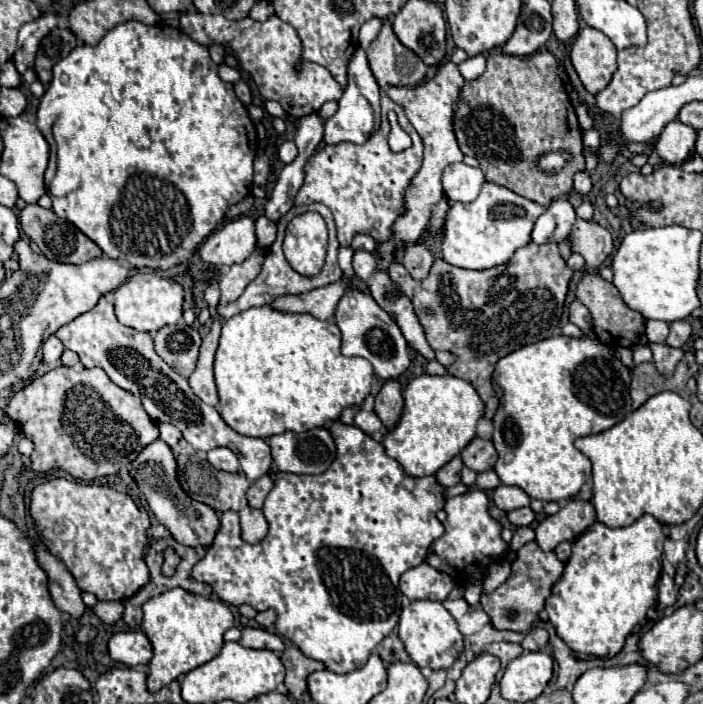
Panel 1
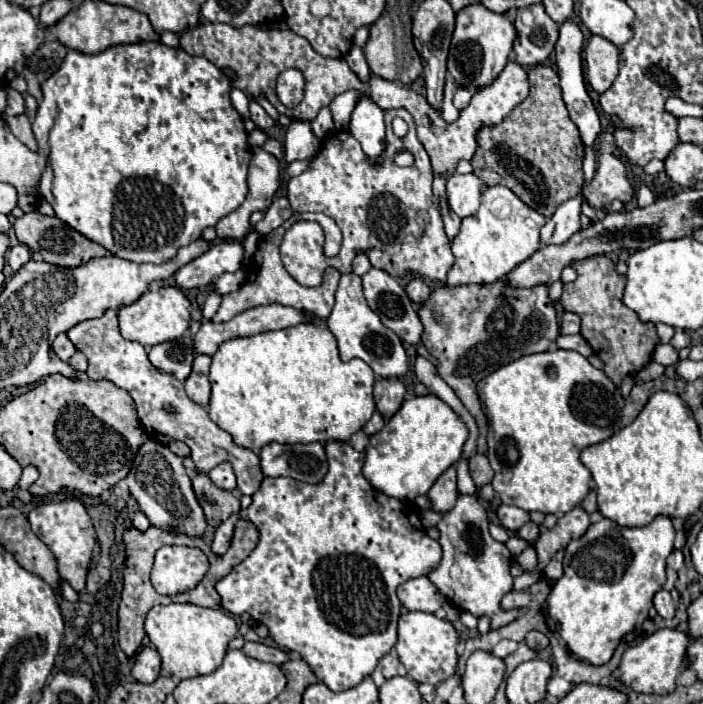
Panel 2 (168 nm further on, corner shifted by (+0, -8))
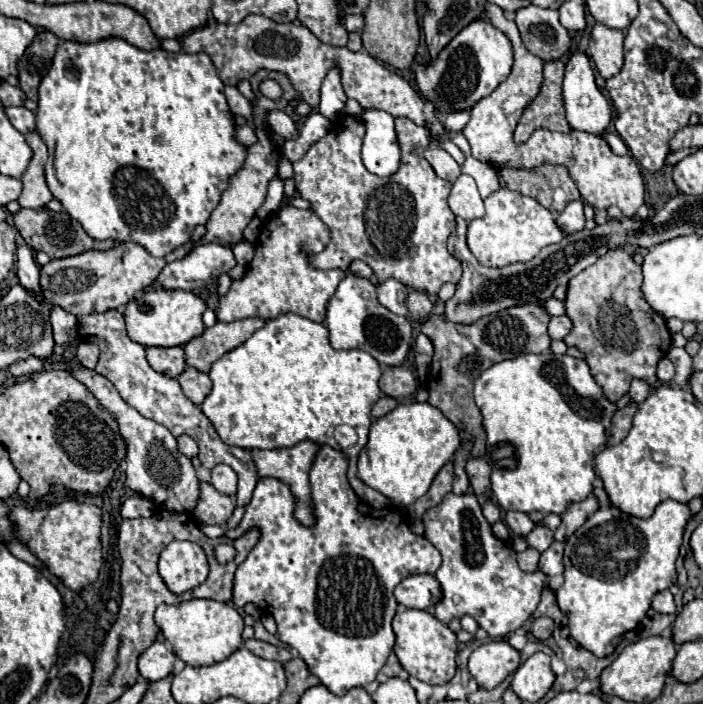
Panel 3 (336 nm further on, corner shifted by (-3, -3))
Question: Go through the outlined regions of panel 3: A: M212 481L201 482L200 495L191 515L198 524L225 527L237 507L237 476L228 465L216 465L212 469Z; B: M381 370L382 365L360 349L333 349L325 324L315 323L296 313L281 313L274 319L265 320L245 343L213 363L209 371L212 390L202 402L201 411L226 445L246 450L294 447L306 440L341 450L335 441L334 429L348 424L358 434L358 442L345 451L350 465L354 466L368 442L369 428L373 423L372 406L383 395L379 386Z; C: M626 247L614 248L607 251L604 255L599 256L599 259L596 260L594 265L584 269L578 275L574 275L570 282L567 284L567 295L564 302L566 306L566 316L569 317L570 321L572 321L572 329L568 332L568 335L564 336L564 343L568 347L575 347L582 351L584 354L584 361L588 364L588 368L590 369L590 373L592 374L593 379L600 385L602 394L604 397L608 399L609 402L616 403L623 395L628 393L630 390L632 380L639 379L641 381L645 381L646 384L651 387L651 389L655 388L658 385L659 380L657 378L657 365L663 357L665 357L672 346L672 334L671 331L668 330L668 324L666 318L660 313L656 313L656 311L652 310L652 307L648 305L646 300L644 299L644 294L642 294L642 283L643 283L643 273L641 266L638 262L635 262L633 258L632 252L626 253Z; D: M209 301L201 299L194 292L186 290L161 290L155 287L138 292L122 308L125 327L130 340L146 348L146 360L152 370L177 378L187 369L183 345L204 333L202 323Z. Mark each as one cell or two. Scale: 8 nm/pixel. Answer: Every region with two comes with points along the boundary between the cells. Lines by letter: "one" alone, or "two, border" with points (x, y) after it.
A: two, border (209, 483), (218, 491), (233, 497)
B: one
C: one
D: two, border (182, 346), (148, 346), (146, 348)

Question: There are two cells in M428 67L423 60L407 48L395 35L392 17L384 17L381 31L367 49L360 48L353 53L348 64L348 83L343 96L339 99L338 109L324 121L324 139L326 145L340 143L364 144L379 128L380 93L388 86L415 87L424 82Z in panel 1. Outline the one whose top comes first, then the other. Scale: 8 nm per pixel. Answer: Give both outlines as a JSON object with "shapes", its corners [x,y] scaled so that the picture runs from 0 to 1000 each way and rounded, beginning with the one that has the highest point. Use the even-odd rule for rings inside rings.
{"shapes":[[[[546,24],[542,44],[521,70],[525,95],[542,129],[552,122],[590,124],[609,102],[602,85],[562,50],[558,24]]],[[[509,65],[495,91],[495,118],[489,124],[488,136],[482,141],[481,155],[461,172],[461,197],[464,206],[484,203],[518,205],[539,182],[543,166],[541,165],[542,126],[531,101],[525,95],[521,70]]]]}

